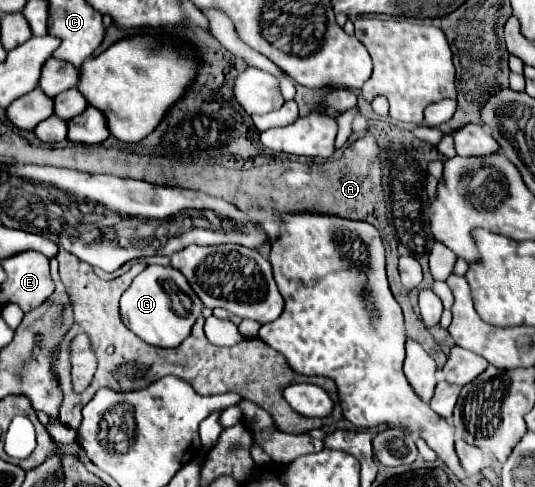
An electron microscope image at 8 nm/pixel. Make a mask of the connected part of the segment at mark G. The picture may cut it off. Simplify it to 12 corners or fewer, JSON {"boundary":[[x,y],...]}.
{"boundary":[[170,266],[144,268],[122,294],[122,322],[178,346],[202,312]]}

